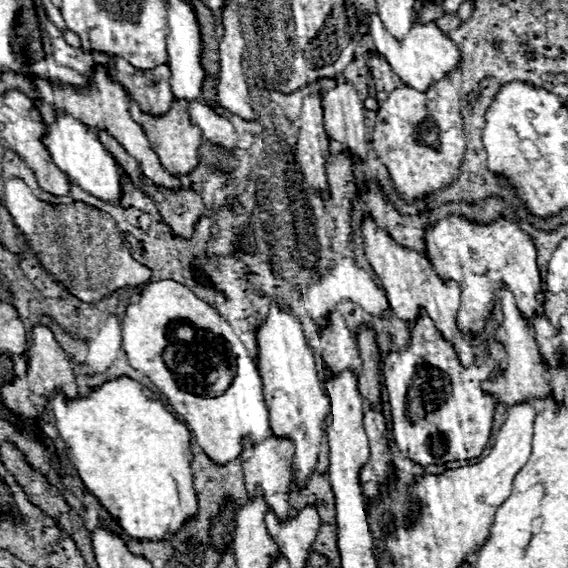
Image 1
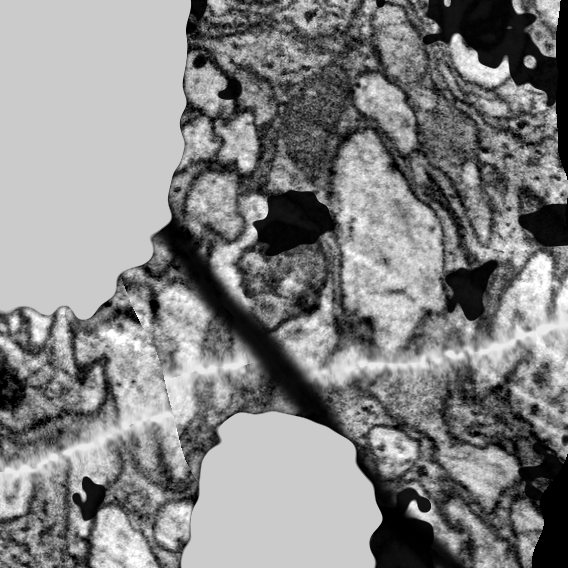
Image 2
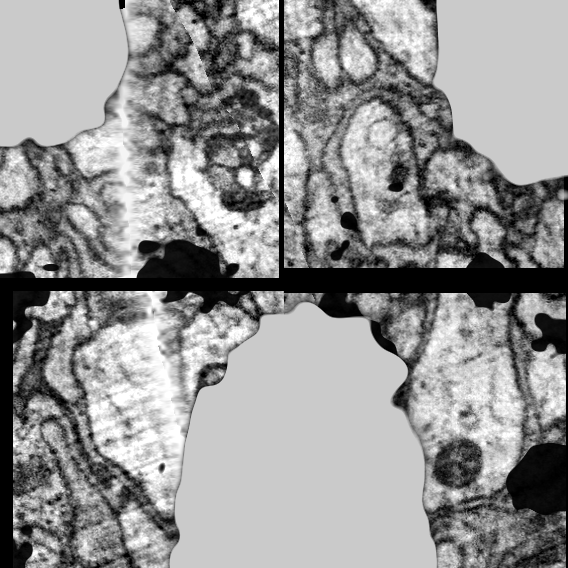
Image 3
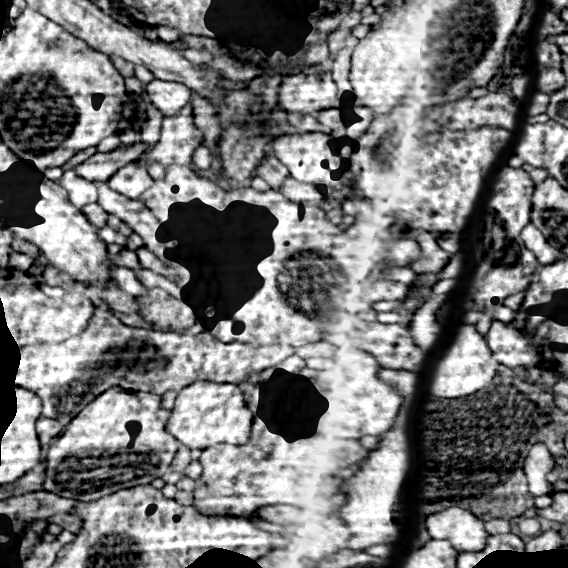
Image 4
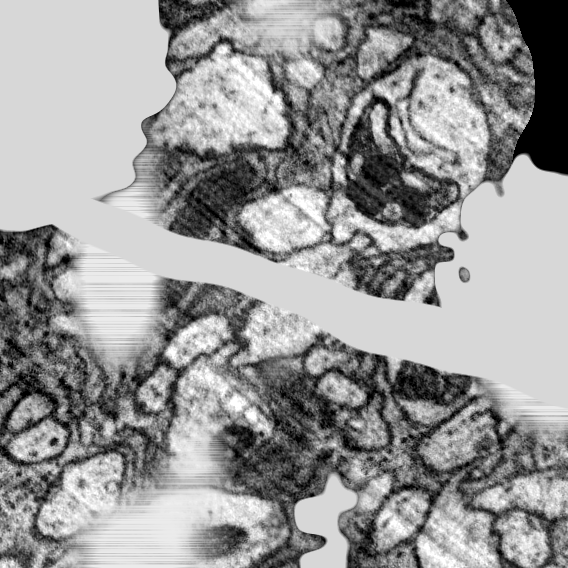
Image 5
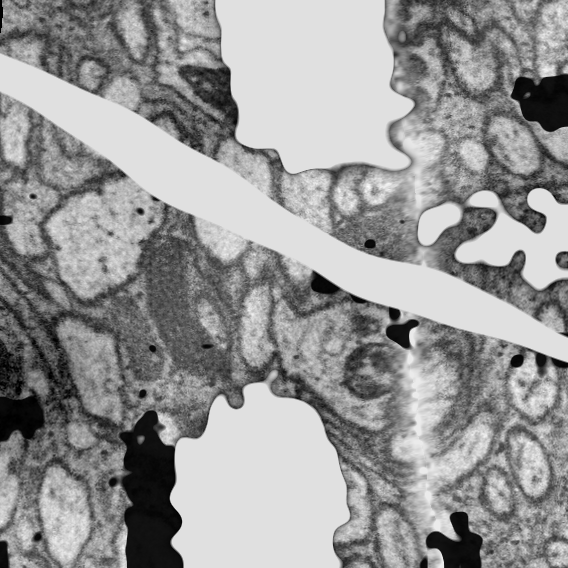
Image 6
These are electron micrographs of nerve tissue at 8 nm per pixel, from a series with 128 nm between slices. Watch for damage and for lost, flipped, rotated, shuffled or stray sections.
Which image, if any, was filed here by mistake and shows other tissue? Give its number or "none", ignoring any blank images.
4

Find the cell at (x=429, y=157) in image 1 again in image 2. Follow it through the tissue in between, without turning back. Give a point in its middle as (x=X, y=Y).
(x=90, y=469)

